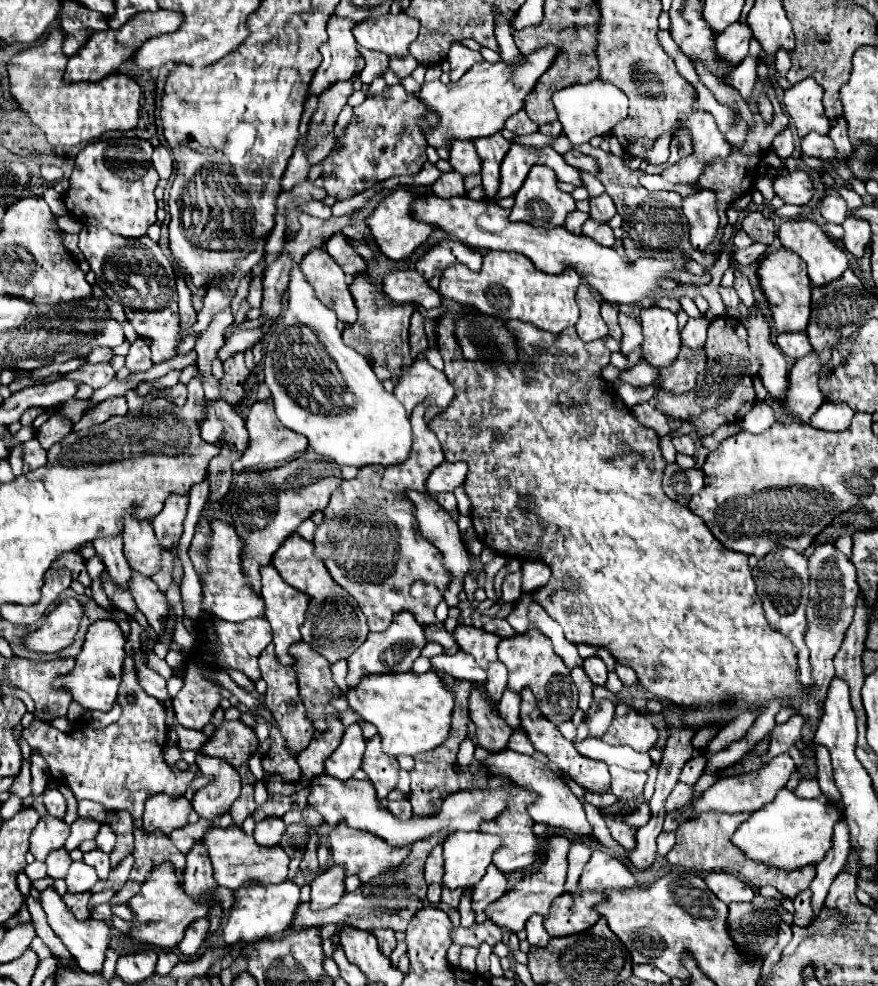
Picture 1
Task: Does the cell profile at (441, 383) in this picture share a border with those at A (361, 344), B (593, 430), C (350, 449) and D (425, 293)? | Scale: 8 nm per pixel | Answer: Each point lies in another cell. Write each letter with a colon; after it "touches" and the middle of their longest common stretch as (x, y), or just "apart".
A: touches (409, 365)
B: touches (451, 399)
C: touches (401, 404)
D: apart

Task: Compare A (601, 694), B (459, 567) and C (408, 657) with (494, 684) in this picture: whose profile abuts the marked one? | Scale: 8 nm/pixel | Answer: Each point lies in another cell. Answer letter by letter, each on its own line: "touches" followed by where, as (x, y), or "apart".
A: apart
B: apart
C: apart

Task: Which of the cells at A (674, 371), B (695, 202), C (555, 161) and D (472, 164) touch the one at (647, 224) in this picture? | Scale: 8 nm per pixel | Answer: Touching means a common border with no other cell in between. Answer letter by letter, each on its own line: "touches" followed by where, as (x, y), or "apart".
A: apart
B: touches (682, 210)
C: touches (556, 151)
D: apart

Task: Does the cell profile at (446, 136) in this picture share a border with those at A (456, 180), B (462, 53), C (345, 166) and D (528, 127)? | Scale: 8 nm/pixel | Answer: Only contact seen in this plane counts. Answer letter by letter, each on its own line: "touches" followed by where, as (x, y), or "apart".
A: apart
B: touches (467, 71)
C: touches (420, 116)
D: touches (510, 116)

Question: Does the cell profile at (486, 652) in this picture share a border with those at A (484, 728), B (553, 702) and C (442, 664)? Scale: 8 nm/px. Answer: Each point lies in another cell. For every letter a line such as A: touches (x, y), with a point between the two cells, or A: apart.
A: apart
B: touches (496, 649)
C: touches (473, 658)

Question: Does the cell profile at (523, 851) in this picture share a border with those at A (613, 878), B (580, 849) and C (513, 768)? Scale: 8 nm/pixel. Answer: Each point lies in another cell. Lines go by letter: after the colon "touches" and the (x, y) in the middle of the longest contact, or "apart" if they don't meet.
A: apart
B: apart
C: touches (531, 803)

